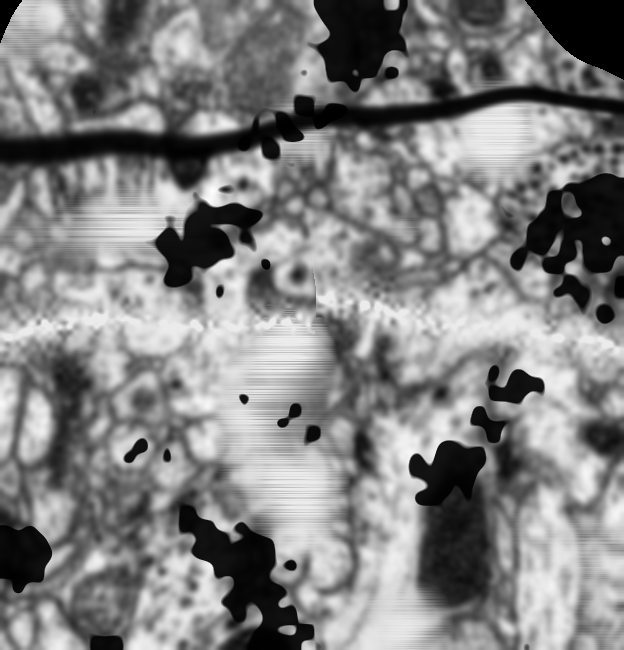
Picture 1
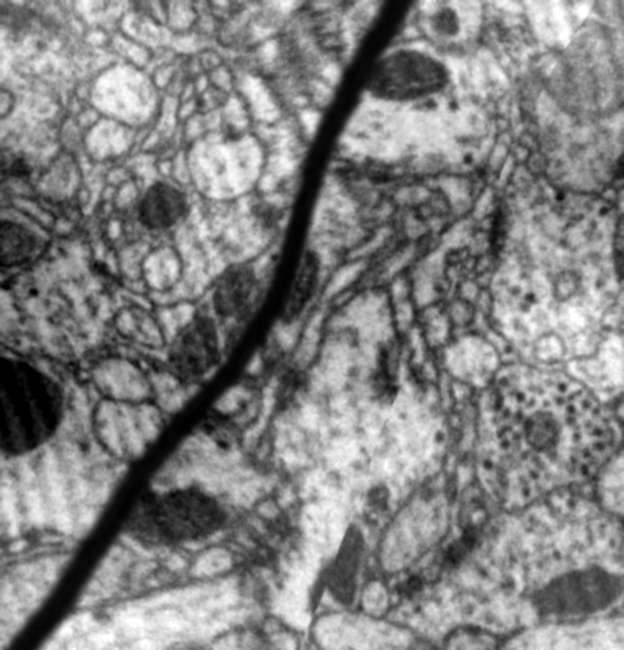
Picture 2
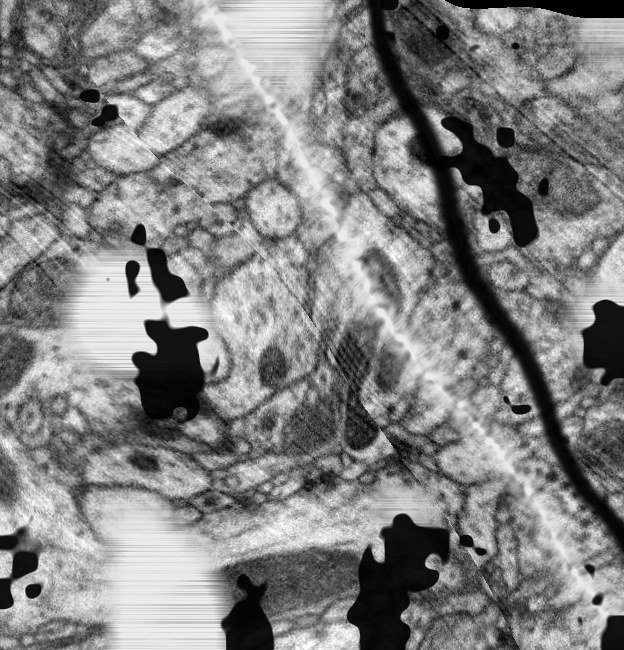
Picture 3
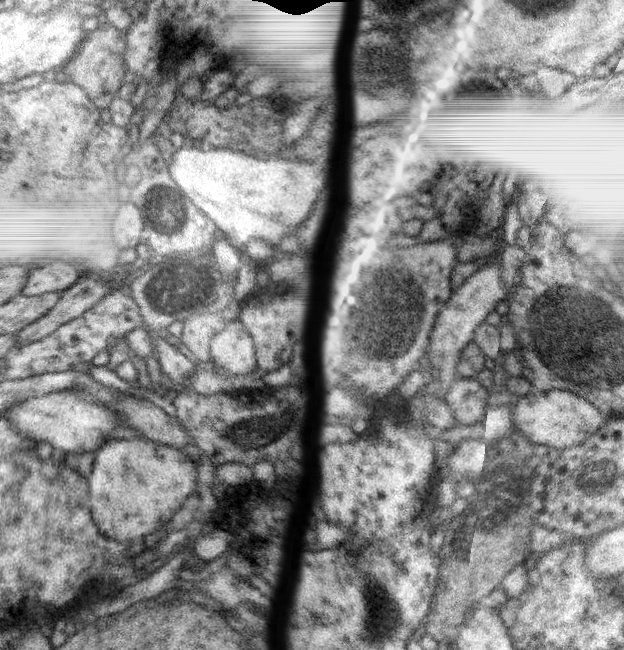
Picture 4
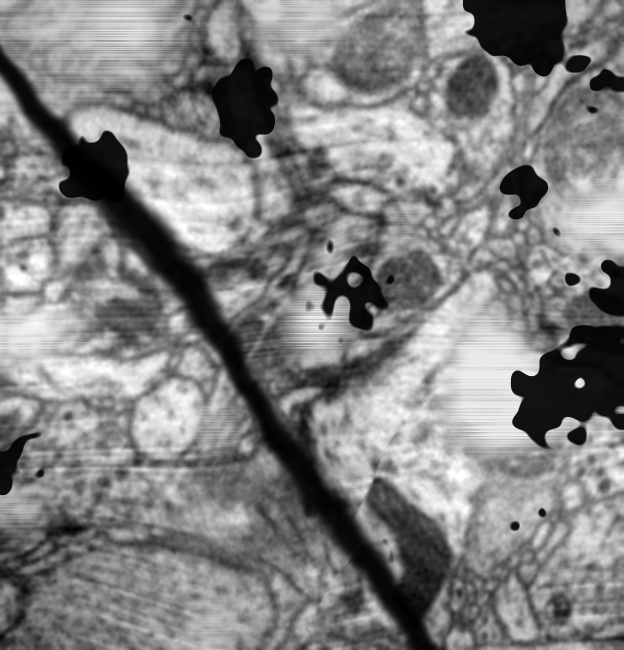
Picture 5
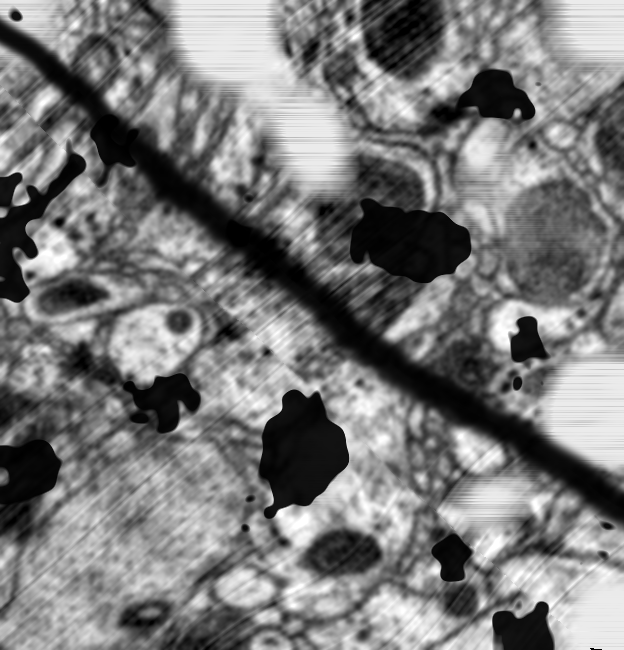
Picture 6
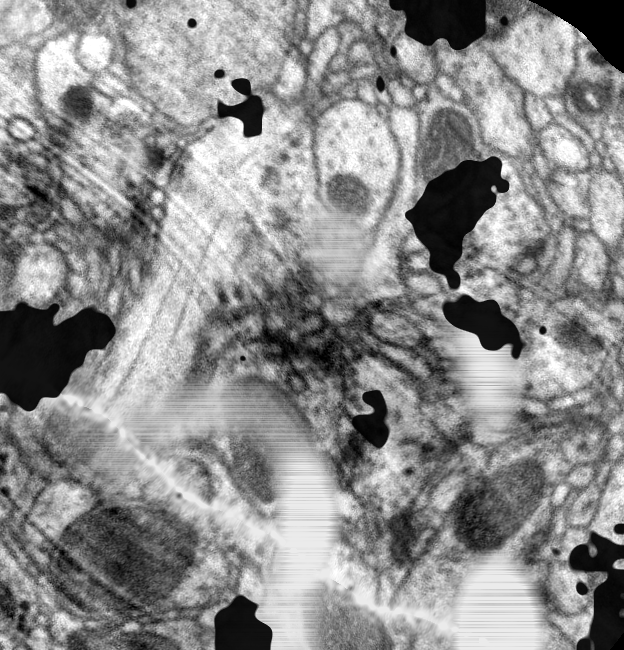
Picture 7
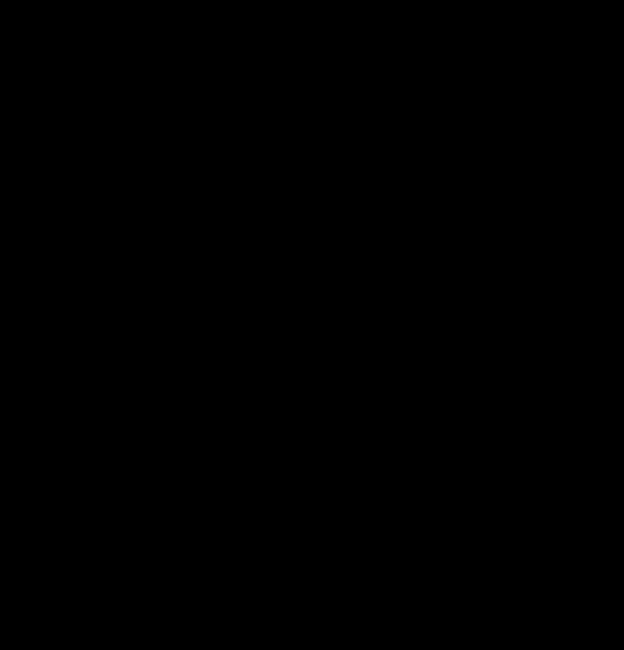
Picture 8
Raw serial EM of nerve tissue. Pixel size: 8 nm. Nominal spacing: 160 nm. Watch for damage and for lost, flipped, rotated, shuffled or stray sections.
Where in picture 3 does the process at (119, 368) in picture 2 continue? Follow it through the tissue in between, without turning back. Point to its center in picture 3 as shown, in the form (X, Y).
(165, 471)

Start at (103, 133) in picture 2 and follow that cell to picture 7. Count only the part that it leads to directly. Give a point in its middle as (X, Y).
(590, 262)

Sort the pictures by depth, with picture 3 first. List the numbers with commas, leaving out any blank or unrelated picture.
3, 1, 2, 5, 4, 6, 7

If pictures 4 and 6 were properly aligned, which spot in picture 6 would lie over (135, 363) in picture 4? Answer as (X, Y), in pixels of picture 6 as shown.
(118, 249)

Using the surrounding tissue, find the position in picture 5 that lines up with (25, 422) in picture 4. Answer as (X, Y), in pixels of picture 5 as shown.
(67, 389)

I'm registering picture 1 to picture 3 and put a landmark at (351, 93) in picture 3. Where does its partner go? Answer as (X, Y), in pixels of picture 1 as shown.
(109, 191)

